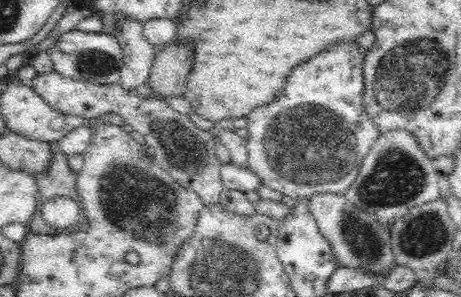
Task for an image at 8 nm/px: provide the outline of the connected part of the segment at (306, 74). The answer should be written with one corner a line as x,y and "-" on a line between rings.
346,41
337,42
334,47
326,49
321,52
320,55
312,57
310,61
298,65
288,81
286,81
286,87
284,87
284,93
278,98
274,98
272,102
268,103
266,106
261,106
260,108
252,109
252,111
247,115
247,131
248,137
245,143
248,152
248,162
249,167
256,176
260,178
260,181
264,186
268,186
274,191
278,191
281,195
286,195
286,197
292,197
292,199
297,200
299,197
306,197
310,200
312,195
316,193
342,193
352,185
352,182
359,175
363,160
368,155
370,148
374,145
374,141
379,135
376,124
371,120
371,117
367,114
364,108
364,78
363,78
363,63
366,57
366,52
360,48
360,45
356,41

